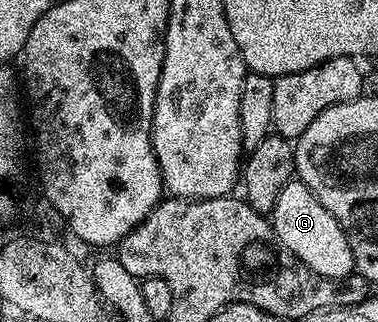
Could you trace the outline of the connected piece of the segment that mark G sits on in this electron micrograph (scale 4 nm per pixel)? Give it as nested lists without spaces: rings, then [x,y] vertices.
[[[292,179],[285,190],[281,190],[281,198],[277,198],[277,206],[270,212],[269,219],[275,226],[280,242],[318,276],[343,280],[355,272],[353,250],[342,226],[337,218],[333,218],[333,214],[329,214],[329,210],[325,210],[325,206],[321,206],[321,202],[317,202],[309,186],[305,186],[302,180]]]

